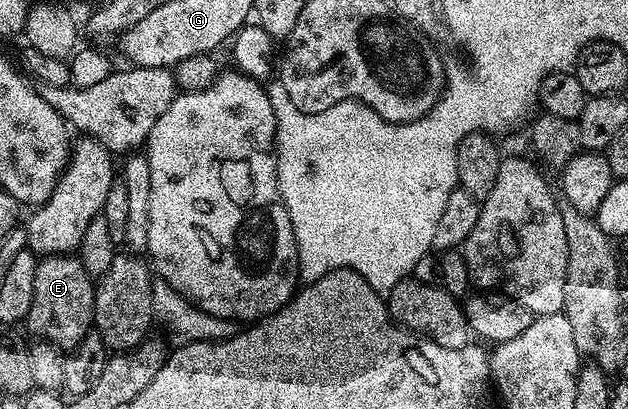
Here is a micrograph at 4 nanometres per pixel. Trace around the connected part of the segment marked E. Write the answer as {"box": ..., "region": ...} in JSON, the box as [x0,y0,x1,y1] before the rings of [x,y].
{"box":[25,255,94,350],"region":[[[77,255],[41,257],[36,266],[32,310],[28,310],[25,327],[30,327],[39,341],[46,341],[59,350],[77,348],[94,323],[94,285]]]}

